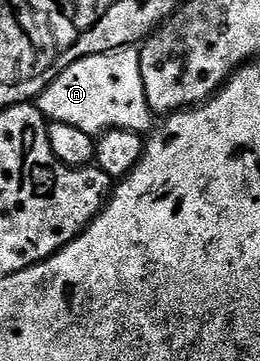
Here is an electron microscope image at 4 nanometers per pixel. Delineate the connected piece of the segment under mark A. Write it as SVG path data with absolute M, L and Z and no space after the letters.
M136 46L120 47L117 51L64 64L57 71L55 81L37 96L35 106L49 123L71 125L94 137L111 129L149 133L155 127L155 116L147 105L147 93L143 89L141 52Z

